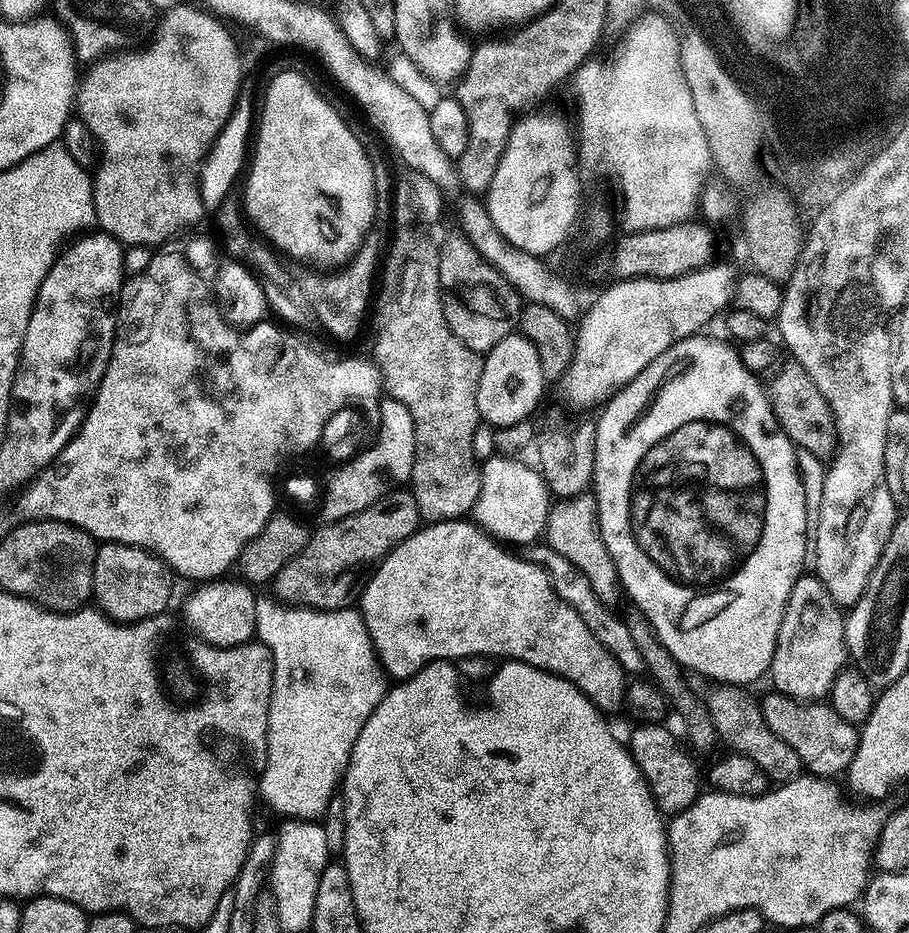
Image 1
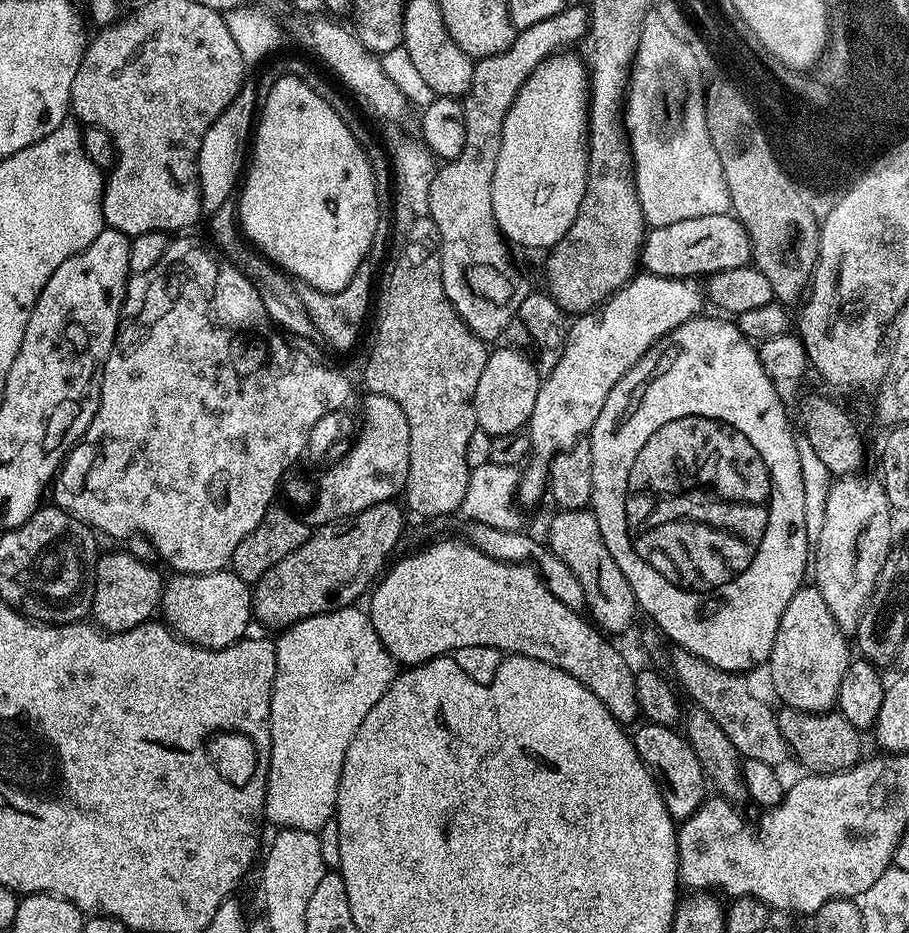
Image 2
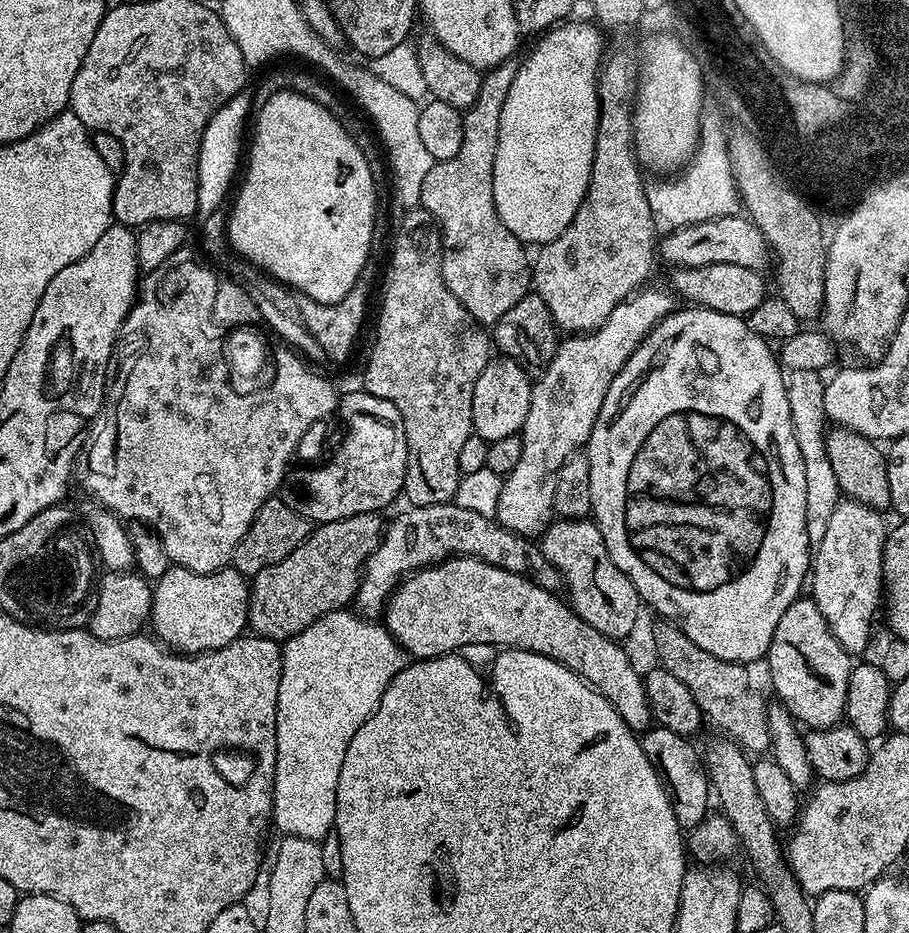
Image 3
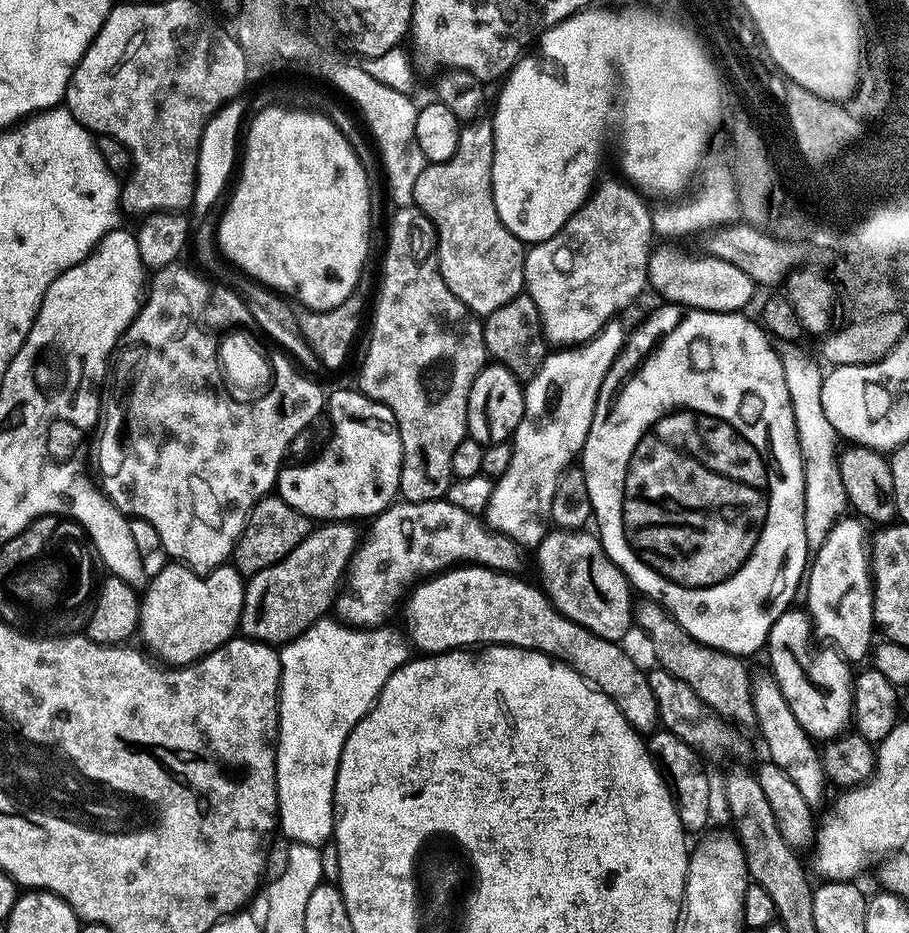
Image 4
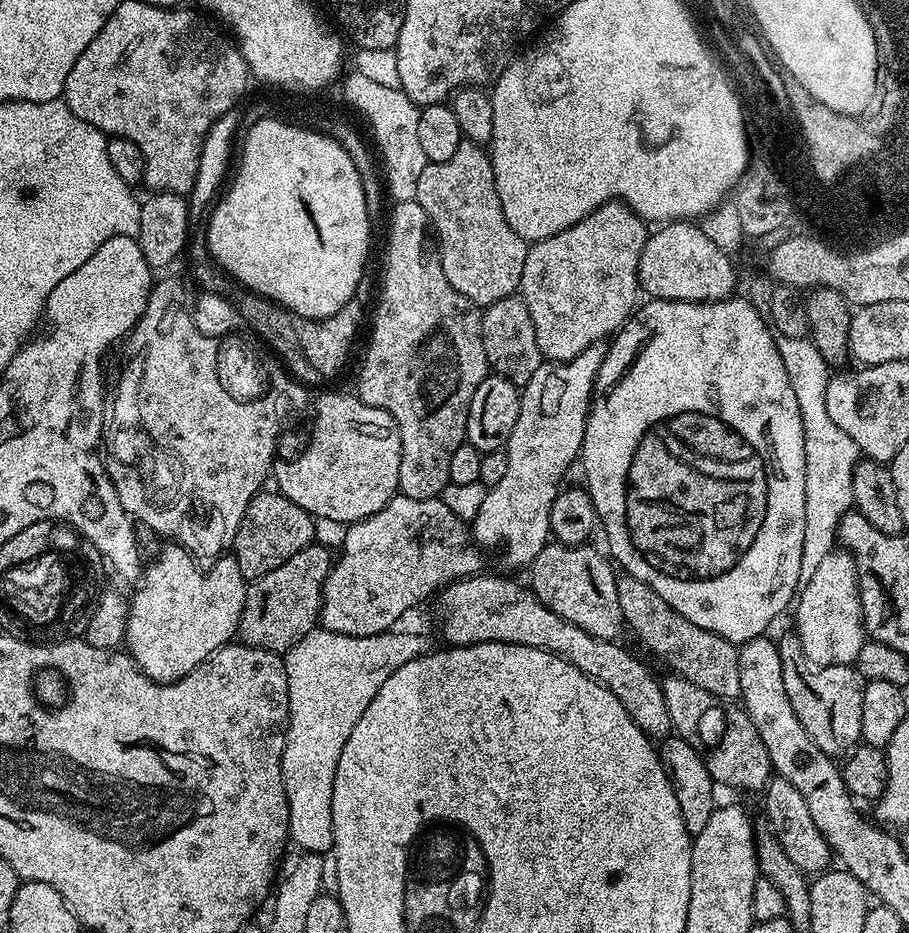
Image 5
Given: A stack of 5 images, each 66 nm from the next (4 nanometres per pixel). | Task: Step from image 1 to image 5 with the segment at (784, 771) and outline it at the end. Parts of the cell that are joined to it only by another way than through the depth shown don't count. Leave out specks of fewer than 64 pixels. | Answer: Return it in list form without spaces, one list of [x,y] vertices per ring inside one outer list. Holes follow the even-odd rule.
[[[629,574],[617,579],[618,604],[622,606],[622,614],[627,627],[633,628],[645,646],[660,660],[669,664],[671,671],[682,680],[694,682],[694,686],[702,686],[710,696],[725,702],[740,700],[740,675],[738,674],[738,658],[740,649],[726,638],[714,634],[710,630],[702,630],[702,626],[694,626],[690,618],[682,618],[678,610],[674,610],[654,594],[646,582]]]

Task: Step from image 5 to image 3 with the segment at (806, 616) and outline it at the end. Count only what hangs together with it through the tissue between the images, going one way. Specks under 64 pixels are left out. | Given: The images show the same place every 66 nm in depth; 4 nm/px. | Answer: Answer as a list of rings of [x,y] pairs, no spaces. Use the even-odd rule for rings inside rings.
[[[851,498],[841,499],[832,509],[830,522],[826,522],[826,534],[820,544],[815,545],[810,560],[810,599],[813,600],[825,619],[826,626],[833,638],[850,654],[867,653],[868,641],[874,636],[872,615],[876,612],[876,603],[882,600],[882,575],[884,559],[884,538],[886,527],[879,511]]]

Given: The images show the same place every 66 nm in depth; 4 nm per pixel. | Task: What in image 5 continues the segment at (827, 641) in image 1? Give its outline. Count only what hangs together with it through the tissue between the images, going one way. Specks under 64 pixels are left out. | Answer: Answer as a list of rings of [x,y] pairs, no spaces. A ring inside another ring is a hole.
[[[795,634],[779,637],[778,643],[780,645],[780,656],[784,659],[782,662],[782,682],[786,682],[786,695],[790,698],[790,706],[794,706],[794,714],[798,714],[798,722],[802,722],[802,730],[806,730],[806,734],[810,734],[814,746],[818,746],[818,750],[822,750],[827,756],[833,758],[847,757],[848,753],[861,743],[861,677],[847,664],[809,666],[807,663],[801,662],[804,660],[804,651],[800,645],[800,639]]]

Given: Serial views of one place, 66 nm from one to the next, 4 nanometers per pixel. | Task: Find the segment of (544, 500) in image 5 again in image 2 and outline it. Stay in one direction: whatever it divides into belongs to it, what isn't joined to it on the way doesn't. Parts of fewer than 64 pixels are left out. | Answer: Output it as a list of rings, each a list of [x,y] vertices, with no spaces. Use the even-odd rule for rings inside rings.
[[[637,274],[612,293],[599,308],[577,315],[573,324],[571,321],[564,337],[562,358],[558,358],[558,366],[554,366],[554,370],[541,379],[538,398],[534,398],[534,410],[526,425],[528,437],[532,439],[532,452],[536,455],[541,452],[544,456],[533,455],[523,469],[520,484],[516,487],[516,498],[521,505],[536,504],[540,499],[545,499],[549,457],[565,448],[571,448],[577,440],[591,433],[598,414],[602,414],[602,406],[610,390],[614,390],[622,374],[626,374],[626,370],[630,370],[630,366],[634,366],[634,362],[638,362],[638,358],[642,358],[642,354],[646,354],[646,350],[650,350],[650,346],[667,332],[673,332],[687,320],[695,320],[701,315],[703,308],[700,307],[706,304],[706,296],[701,285],[699,288],[696,284],[699,283],[692,278],[672,280],[669,276]]]

